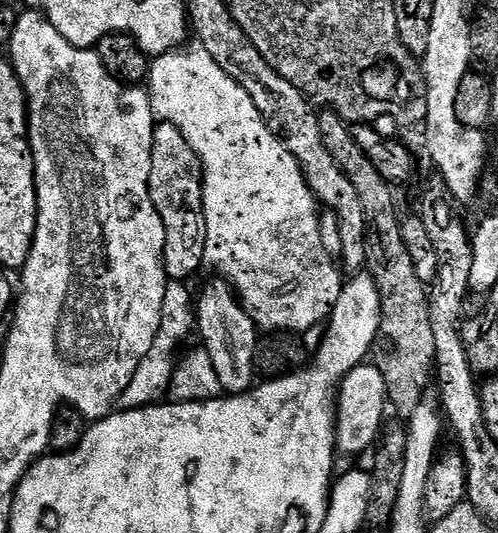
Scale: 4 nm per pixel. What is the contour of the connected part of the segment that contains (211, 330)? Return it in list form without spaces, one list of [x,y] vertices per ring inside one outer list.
[[[212,276],[212,279],[204,286],[204,291],[198,294],[198,301],[194,306],[196,320],[198,323],[198,335],[202,341],[202,349],[210,352],[210,360],[214,364],[214,369],[218,371],[218,384],[225,395],[245,394],[247,390],[253,389],[257,381],[256,361],[254,352],[258,341],[258,327],[252,315],[245,310],[244,305],[236,296],[236,291],[225,279],[219,276]]]

